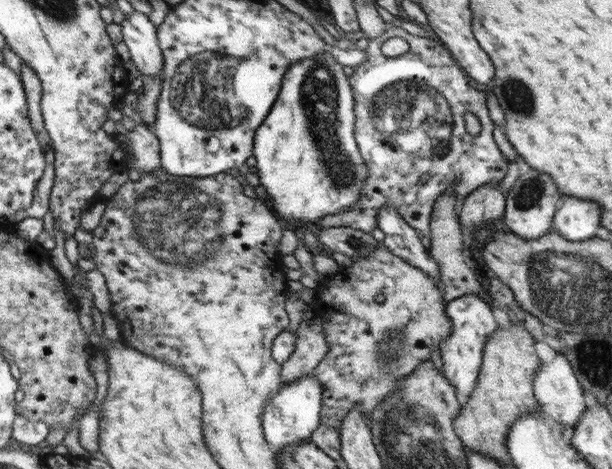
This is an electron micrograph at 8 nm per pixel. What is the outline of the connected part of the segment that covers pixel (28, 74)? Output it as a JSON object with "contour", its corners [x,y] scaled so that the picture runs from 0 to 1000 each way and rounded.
{"contour":[[[39,132],[34,136],[34,158],[39,183],[42,183],[52,271],[56,271],[57,284],[65,294],[70,318],[85,324],[87,311],[82,299],[83,290],[75,277],[67,239],[69,181],[65,164],[56,154],[56,147],[51,141],[46,141]]]}

